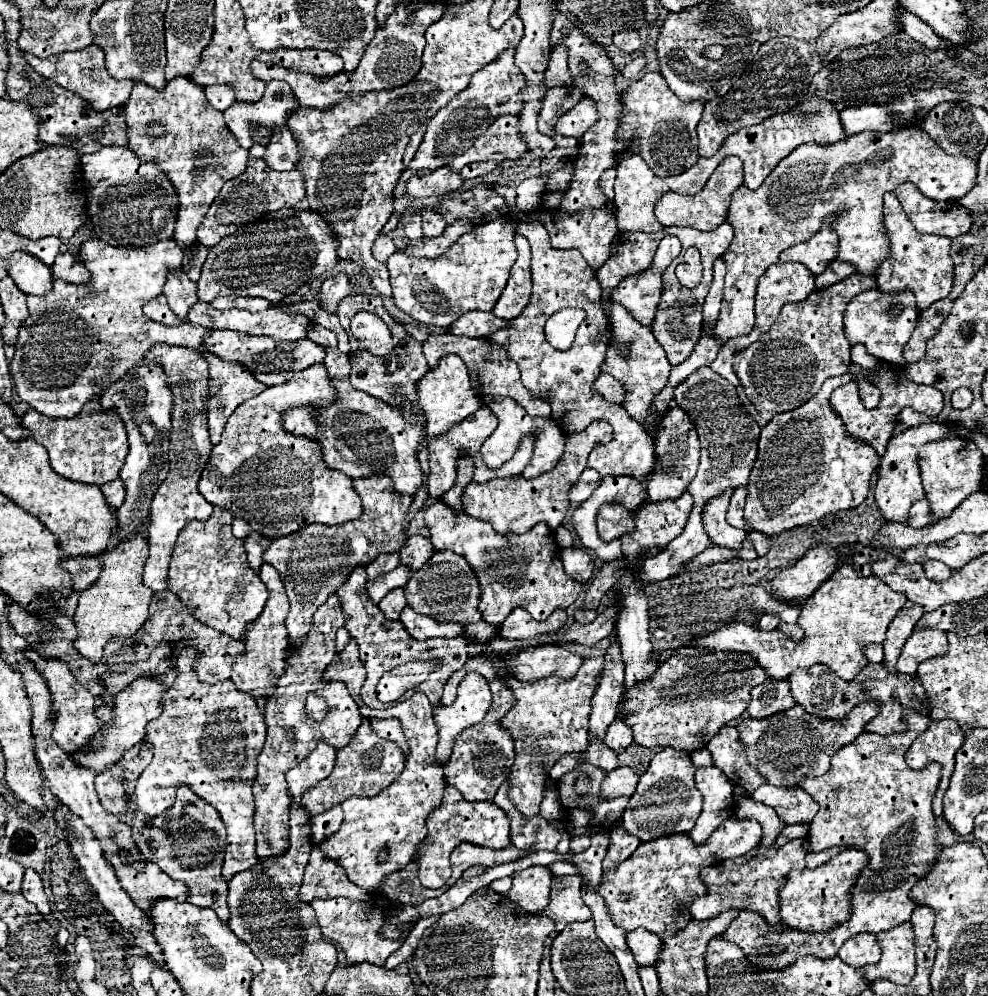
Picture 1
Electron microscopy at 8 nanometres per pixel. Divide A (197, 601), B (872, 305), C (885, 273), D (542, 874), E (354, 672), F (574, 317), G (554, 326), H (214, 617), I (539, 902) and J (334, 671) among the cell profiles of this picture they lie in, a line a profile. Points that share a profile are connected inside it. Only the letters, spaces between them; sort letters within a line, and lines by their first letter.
A H
B
C
D I
E J
F G

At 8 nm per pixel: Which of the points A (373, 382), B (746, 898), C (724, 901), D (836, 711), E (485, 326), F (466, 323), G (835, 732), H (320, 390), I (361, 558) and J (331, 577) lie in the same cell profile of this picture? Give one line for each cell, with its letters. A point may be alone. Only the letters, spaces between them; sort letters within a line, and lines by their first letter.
A
B C
D
E F
G
H
I J

